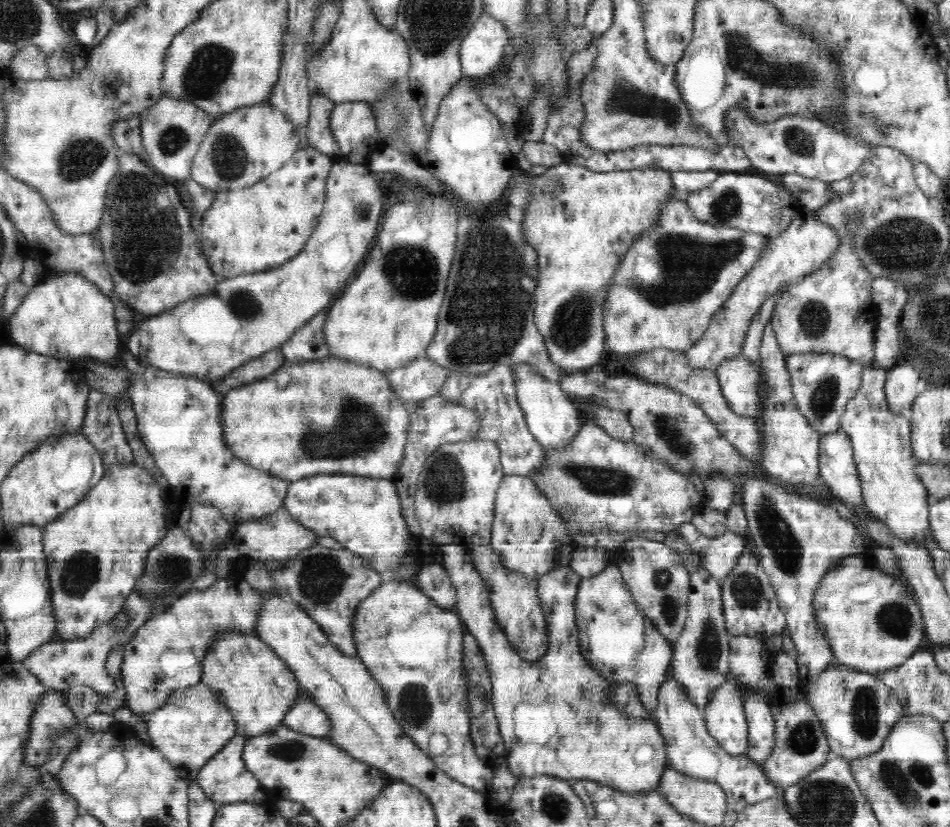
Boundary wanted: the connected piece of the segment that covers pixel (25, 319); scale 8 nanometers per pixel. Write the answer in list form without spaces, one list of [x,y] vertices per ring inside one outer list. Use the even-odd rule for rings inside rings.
[[[78,274],[58,275],[31,287],[9,320],[14,344],[57,359],[94,359],[115,366],[122,354],[115,304],[92,281]]]

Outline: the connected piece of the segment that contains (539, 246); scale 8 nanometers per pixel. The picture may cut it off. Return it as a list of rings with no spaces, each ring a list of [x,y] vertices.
[[[562,162],[547,167],[546,172],[531,180],[530,198],[522,211],[523,239],[537,254],[539,266],[535,288],[533,318],[543,336],[550,360],[566,372],[590,369],[604,352],[604,304],[608,288],[624,252],[636,238],[658,222],[660,210],[674,199],[675,186],[670,171],[652,165],[632,170],[598,173],[576,163]]]

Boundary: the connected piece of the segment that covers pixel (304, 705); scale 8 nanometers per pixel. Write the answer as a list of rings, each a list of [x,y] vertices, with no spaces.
[[[305,695],[288,709],[283,724],[311,737],[326,737],[331,729],[328,715]]]

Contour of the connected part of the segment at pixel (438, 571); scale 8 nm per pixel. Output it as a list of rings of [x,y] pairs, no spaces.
[[[428,564],[416,576],[416,586],[440,608],[454,609],[457,594],[450,575],[440,564]]]

